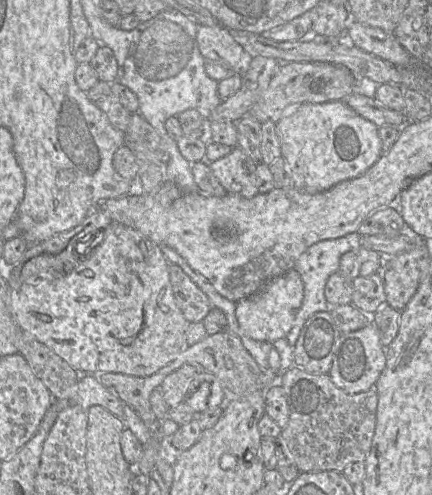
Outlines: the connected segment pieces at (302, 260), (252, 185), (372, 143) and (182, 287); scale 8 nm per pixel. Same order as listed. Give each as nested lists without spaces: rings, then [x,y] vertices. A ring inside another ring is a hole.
[[[349,234],[344,237],[317,242],[302,253],[296,261],[293,269],[299,273],[303,281],[304,297],[301,307],[296,314],[293,326],[285,337],[292,347],[298,339],[304,323],[311,315],[317,312],[330,311],[330,305],[326,300],[324,288],[328,278],[339,270],[342,255],[355,248],[354,236],[357,236],[357,234]]]
[[[238,146],[223,158],[209,163],[213,175],[227,194],[245,198],[258,194],[255,175],[257,164]]]
[[[344,101],[294,105],[276,123],[281,154],[288,164],[292,187],[316,194],[364,174],[383,153],[378,128]]]
[[[169,264],[169,278],[176,303],[188,322],[201,322],[212,304],[207,295],[186,275],[183,270]]]

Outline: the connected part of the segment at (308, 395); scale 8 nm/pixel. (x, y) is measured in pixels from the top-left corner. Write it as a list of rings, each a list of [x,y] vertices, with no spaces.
[[[291,366],[279,377],[289,406],[288,423],[276,443],[299,472],[342,472],[354,462],[364,462],[376,426],[378,395],[374,388],[349,394],[337,387],[328,374],[311,374]]]

